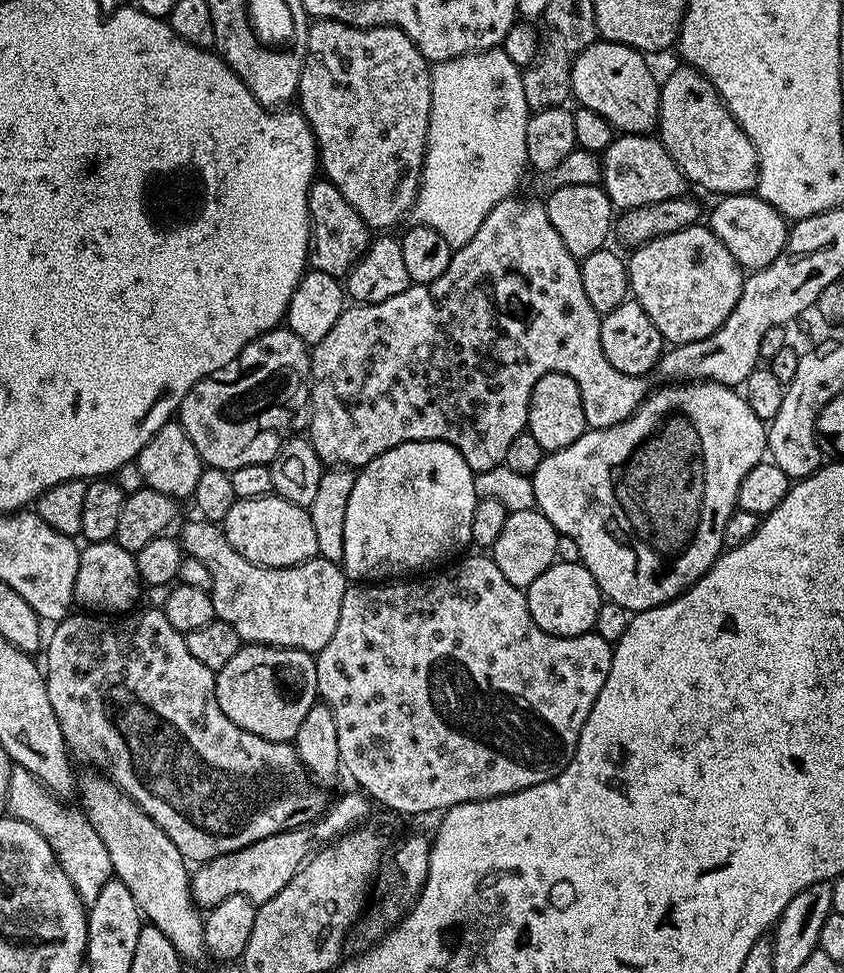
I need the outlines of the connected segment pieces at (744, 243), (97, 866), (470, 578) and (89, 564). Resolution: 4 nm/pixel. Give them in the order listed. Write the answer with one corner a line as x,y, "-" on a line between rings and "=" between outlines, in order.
759,194
726,196
717,201
712,213
709,216
707,213
706,224
722,242
722,246
726,246
730,254
734,254
741,269
755,270
770,266
770,262
774,262
774,258
778,258
778,254
782,254
786,246
790,231
789,221
=
13,767
8,787
7,815
11,819
26,822
26,826
34,826
34,830
38,830
38,834
46,838
62,870
66,870
66,878
70,878
78,898
85,906
90,906
98,902
98,893
102,890
102,886
106,886
106,882
113,879
110,854
102,838
98,838
94,826
90,826
88,817
83,811
75,807
64,808
64,804
65,801
61,797
54,796
47,788
43,788
24,768
=
476,555
480,556
468,556
465,560
457,559
455,561
457,564
453,568
448,568
445,572
436,572
433,576
426,577
425,580
414,581
413,584
404,584
408,582
360,582
355,586
349,586
344,591
342,614
338,618
338,626
335,628
330,642
326,642
326,646
320,652
315,653
316,694
334,714
334,726
338,729
338,754
340,755
343,771
352,775
352,780
356,783
353,785
362,790
365,796
371,798
375,803
377,800
382,807
389,808
392,812
401,812
404,816
416,816
419,812
436,812
435,814
440,814
459,804
474,802
475,800
489,800
495,796
505,796
511,792
521,792
530,786
538,786
542,782
555,778
572,761
572,755
576,753
576,747
578,746
578,738
582,734
582,726
586,722
586,718
606,682
606,674
610,674
613,645
609,640
602,638
595,630
581,636
551,636
546,634
546,630
542,630
538,626
538,622
534,622
534,618
530,618
530,606
528,605
525,589
506,582
506,577
502,574
502,570
498,570
498,566
492,561
491,555
=
115,539
103,540
97,544
85,543
80,548
80,561
78,562
78,578
74,582
76,591
75,603
80,604
81,609
92,614
127,614
137,607
136,599
142,596
142,581
138,574
135,555
122,546
116,544

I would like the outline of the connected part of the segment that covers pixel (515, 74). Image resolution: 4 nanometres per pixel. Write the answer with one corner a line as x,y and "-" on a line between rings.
503,47
491,48
485,52
474,52
471,56
459,56
453,60
442,60
433,63
430,68
432,74
432,105
428,115
428,146
424,149
424,173
420,175
420,189
416,195
416,201
412,204
411,219
422,226
430,226
430,230
438,230
442,238
453,250
466,246
474,234
478,234
478,226
486,222
486,214
498,206
498,202
507,200
517,191
520,179
524,176
524,168
529,167
528,155
526,154
526,126
530,109
526,102
526,93
522,91
522,78
524,73
521,65
510,62

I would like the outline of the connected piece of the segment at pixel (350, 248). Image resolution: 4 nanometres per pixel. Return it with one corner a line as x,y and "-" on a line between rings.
326,178
317,179
308,188
308,221
312,224
309,265
315,271
337,278
347,277
368,249
370,229
366,221
358,214
358,210
354,210
354,206
350,206
350,202
346,202
346,198
342,198
338,186

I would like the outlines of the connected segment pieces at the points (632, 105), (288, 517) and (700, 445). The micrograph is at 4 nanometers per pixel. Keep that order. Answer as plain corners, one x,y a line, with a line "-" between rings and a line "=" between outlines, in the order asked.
597,39
595,44
586,46
582,54
572,67
572,96
575,103
582,108
594,110
606,122
612,124
613,129
620,134
648,134
657,127
660,118
660,85
661,81
656,80
652,68
648,65
649,57
625,44
615,44
609,40
=
275,494
249,500
236,499
234,506
230,506
230,514
226,514
222,527
230,546
234,546
234,550
242,554
242,558
263,568
289,568
307,560
317,559
318,556
318,537
314,535
314,522
310,522
308,509
294,502
286,502
=
672,382
664,387
668,388
649,391
630,418
609,428
585,430
578,442
557,452
547,453
538,470
531,475
536,508
561,536
569,536
578,542
580,563
586,566
586,570
590,570
590,574
594,574
594,582
598,582
601,593
608,600
618,602
618,606
626,606
634,614
669,604
712,569
721,552
725,551
724,531
726,522
730,522
730,514
737,511
738,486
742,486
742,478
746,478
754,466
762,463
768,451
765,421
760,420
754,410
750,410
743,395
735,387
711,382

